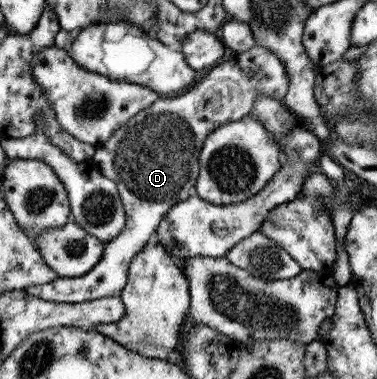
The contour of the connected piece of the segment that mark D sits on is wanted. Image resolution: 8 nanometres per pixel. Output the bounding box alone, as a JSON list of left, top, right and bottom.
[25,46,287,303]

